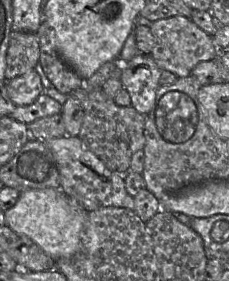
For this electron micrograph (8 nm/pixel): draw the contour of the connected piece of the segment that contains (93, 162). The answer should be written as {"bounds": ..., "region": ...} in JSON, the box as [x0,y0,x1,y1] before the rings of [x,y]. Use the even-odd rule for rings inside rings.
{"bounds":[42,136,135,211],"region":[[[77,136],[42,140],[51,150],[59,172],[60,190],[86,211],[105,207],[135,210],[134,197],[126,190],[123,175],[109,170]]]}

